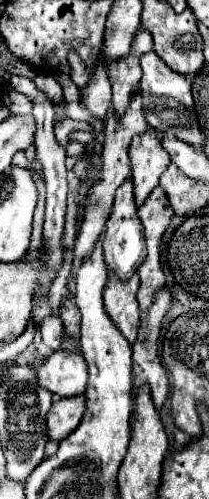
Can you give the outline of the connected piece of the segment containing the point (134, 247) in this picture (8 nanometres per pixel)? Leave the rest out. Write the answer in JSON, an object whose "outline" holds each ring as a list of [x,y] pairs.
{"outline":[[[130,179],[126,183],[122,183],[118,187],[118,191],[116,191],[114,207],[112,207],[112,213],[110,213],[108,221],[106,221],[106,231],[102,233],[102,247],[104,247],[104,261],[106,261],[108,271],[114,273],[122,281],[130,279],[132,273],[144,261],[144,251],[146,251],[144,229],[142,229],[142,223],[140,223],[138,213],[136,213],[134,193],[132,193],[132,181]]]}

